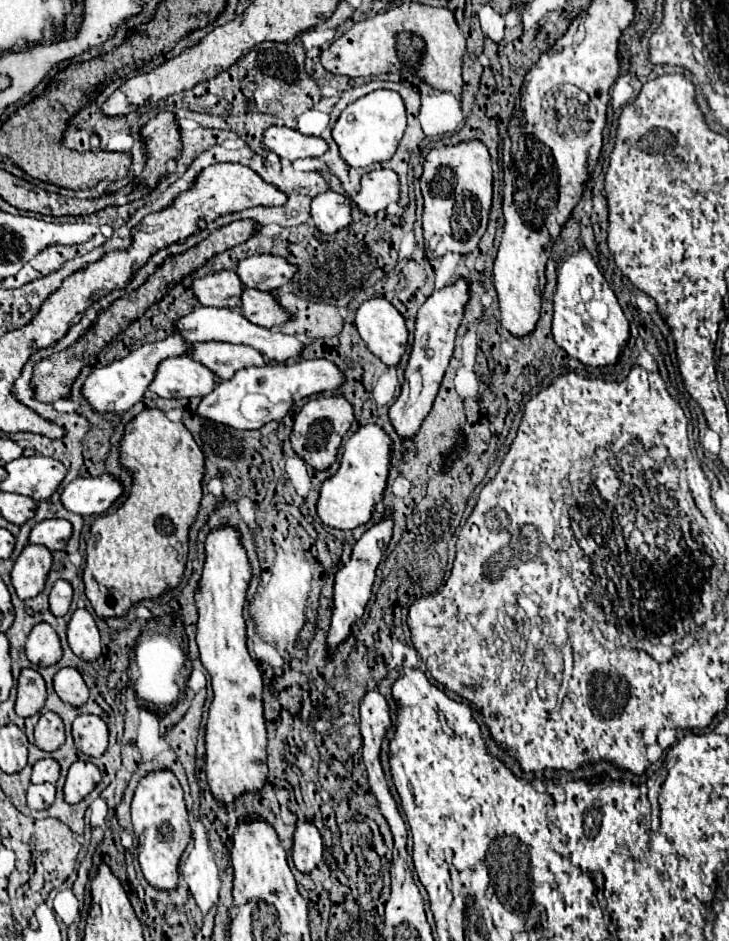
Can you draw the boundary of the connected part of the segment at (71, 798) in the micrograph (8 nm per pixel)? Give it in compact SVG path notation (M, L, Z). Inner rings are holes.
M75 762L69 768L65 782L65 800L69 804L81 802L101 782L101 772L93 762Z

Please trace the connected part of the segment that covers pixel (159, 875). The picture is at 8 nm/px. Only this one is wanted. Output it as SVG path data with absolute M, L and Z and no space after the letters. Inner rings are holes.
M161 770L147 774L135 790L131 812L133 812L133 828L139 838L137 858L145 880L157 890L175 890L179 858L191 840L191 828L187 822L183 790L173 772Z

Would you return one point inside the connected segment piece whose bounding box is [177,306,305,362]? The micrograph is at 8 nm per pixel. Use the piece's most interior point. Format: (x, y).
(204, 324)

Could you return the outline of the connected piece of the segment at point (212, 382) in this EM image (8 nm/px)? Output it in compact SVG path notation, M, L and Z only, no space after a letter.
M191 356L167 358L159 364L149 390L161 398L201 398L217 386L217 376Z

